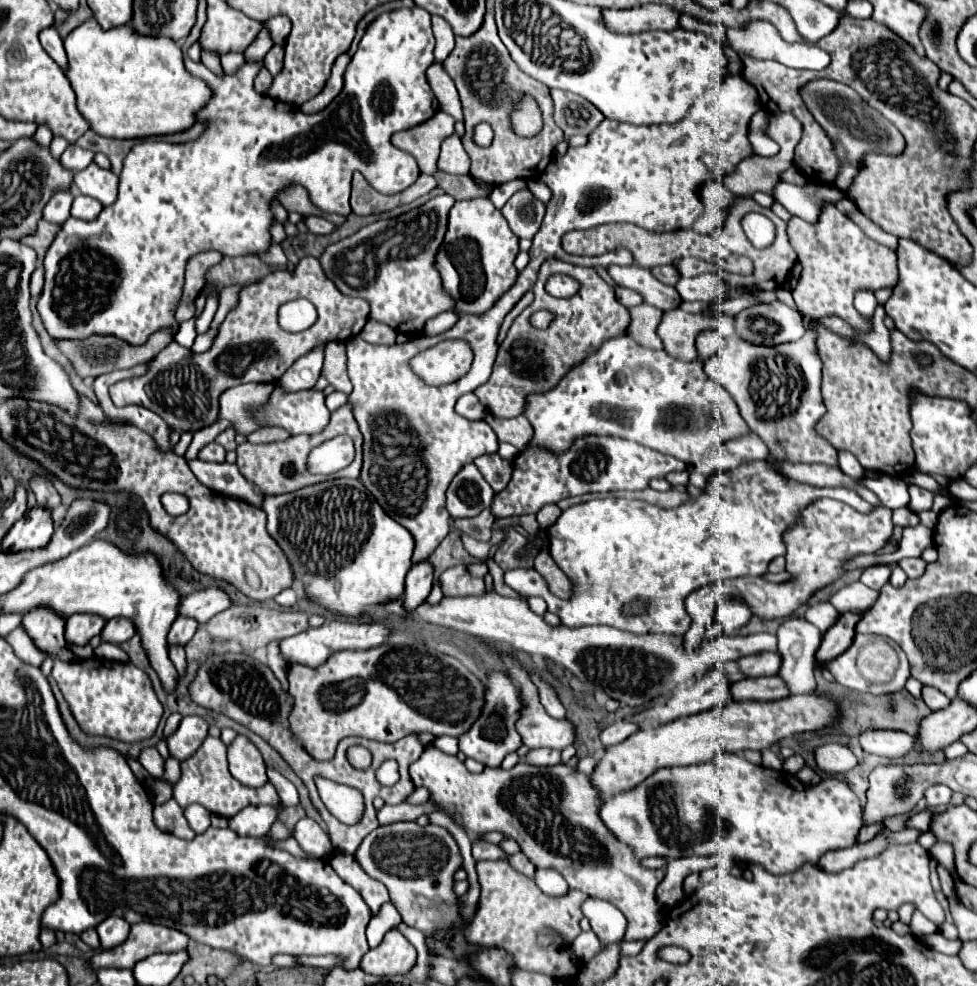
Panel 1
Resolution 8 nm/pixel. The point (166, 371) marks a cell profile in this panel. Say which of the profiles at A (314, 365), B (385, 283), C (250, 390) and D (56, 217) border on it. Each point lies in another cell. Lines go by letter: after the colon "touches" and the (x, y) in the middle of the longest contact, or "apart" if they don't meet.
A: touches (300, 357)
B: touches (341, 291)
C: touches (237, 385)
D: apart

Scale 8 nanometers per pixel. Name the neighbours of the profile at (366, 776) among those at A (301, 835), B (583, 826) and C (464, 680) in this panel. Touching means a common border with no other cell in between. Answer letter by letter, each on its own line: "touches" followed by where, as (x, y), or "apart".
A: touches (329, 840)
B: touches (409, 766)
C: touches (339, 742)

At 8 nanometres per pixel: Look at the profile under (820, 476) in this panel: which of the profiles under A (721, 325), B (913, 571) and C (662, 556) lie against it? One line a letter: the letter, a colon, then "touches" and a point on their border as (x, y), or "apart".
A: touches (806, 463)
B: apart
C: touches (821, 486)

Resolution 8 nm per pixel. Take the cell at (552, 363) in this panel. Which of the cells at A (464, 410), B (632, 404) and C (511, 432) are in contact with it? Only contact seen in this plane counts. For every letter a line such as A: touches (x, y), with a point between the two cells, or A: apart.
A: touches (481, 403)
B: touches (569, 370)
C: touches (504, 418)

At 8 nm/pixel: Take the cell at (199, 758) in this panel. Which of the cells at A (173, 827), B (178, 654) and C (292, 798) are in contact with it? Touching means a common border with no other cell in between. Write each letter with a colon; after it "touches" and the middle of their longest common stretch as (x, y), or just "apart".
A: touches (177, 802)
B: apart
C: touches (277, 792)

